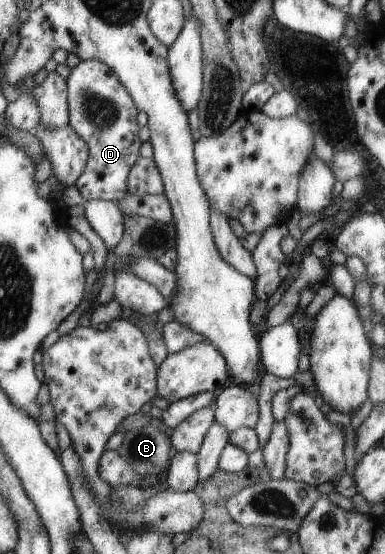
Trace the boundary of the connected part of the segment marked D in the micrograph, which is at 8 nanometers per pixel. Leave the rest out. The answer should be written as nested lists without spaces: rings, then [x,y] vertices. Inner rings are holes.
[[[94,59],[80,60],[70,69],[65,83],[68,125],[86,141],[89,150],[85,170],[75,182],[75,187],[88,202],[98,199],[115,203],[128,194],[129,171],[137,162],[140,149],[134,101],[113,70]]]

